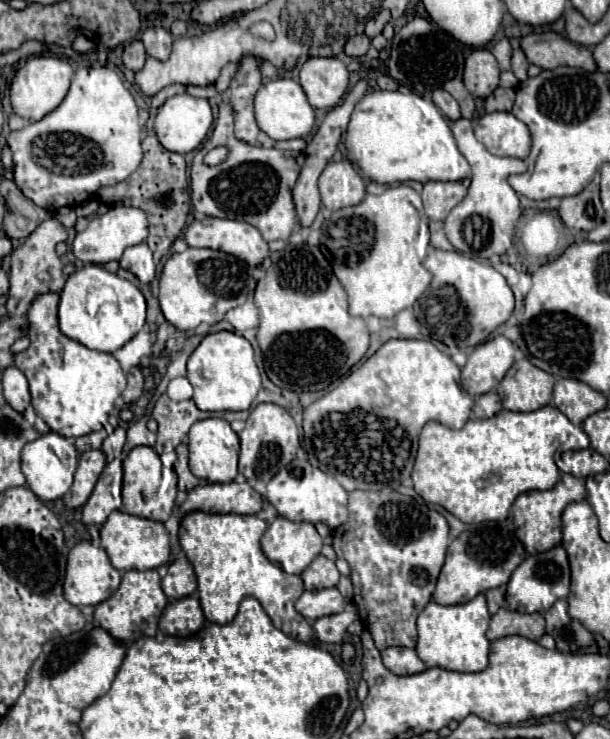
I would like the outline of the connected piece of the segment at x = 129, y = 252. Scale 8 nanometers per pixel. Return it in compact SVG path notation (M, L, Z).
M146 242L126 248L122 258L120 258L120 266L130 270L144 284L152 282L154 276L156 276L156 264L154 264L152 252L150 252Z

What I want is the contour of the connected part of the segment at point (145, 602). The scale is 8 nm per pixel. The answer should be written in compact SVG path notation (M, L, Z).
M128 570L122 576L120 588L104 602L94 608L92 626L104 628L112 638L122 644L130 644L140 636L154 636L158 630L158 620L162 610L168 606L168 598L160 586L160 574L156 570Z

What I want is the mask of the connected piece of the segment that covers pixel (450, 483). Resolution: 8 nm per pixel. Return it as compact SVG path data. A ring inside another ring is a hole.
M544 406L534 412L510 412L502 410L500 414L486 420L470 420L464 428L454 430L440 422L428 422L420 434L420 446L414 462L414 490L432 504L446 508L464 524L486 522L486 520L506 520L510 506L516 496L528 490L552 490L560 478L560 470L554 457L558 453L588 448L590 438L582 428L574 426L558 408Z

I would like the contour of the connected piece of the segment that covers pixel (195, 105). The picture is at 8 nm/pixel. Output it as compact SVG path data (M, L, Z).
M180 94L180 96L172 96L164 102L162 108L158 108L156 120L154 120L154 130L156 136L160 140L160 144L170 150L170 152L178 152L178 154L186 154L192 152L194 148L198 148L202 144L202 140L206 138L210 126L212 126L212 110L208 100L204 98L194 98L190 94Z

